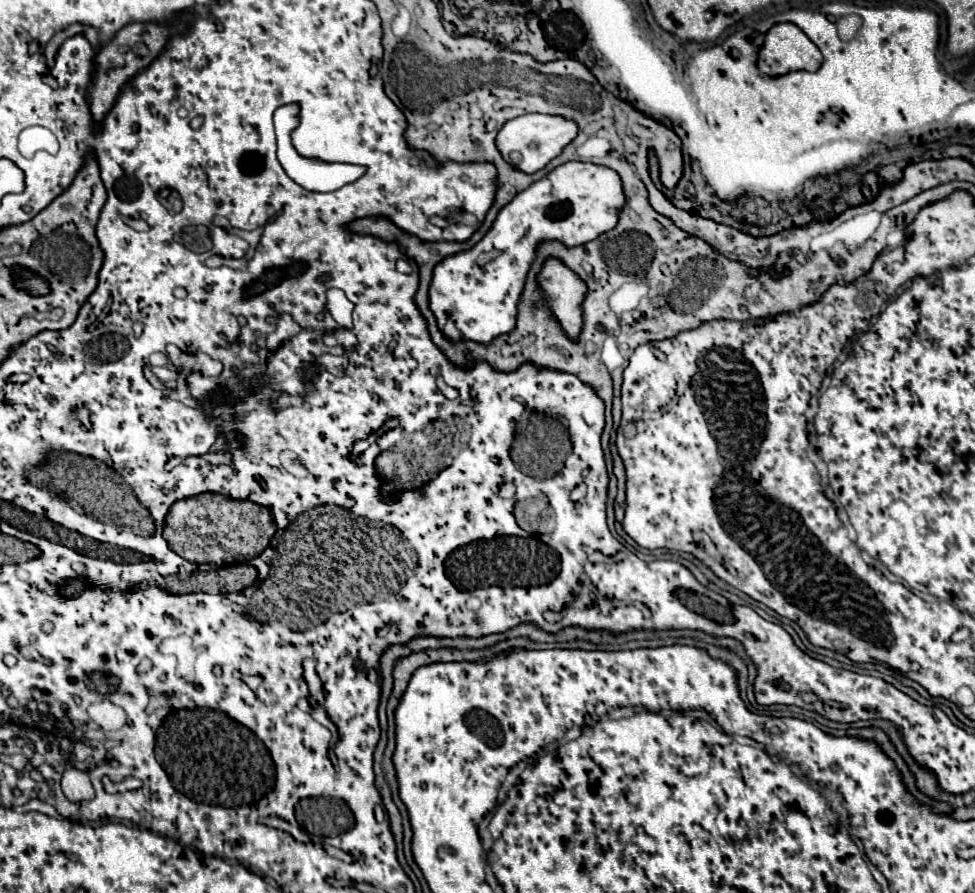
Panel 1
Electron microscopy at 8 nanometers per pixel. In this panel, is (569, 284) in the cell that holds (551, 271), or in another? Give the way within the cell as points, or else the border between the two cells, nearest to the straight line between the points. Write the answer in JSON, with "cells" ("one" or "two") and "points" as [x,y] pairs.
{"cells":"one","points":[[561,276]]}

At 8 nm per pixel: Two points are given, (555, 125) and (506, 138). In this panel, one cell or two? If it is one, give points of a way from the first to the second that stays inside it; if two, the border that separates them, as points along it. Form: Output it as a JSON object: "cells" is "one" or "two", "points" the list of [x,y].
{"cells":"one","points":[[532,131]]}

